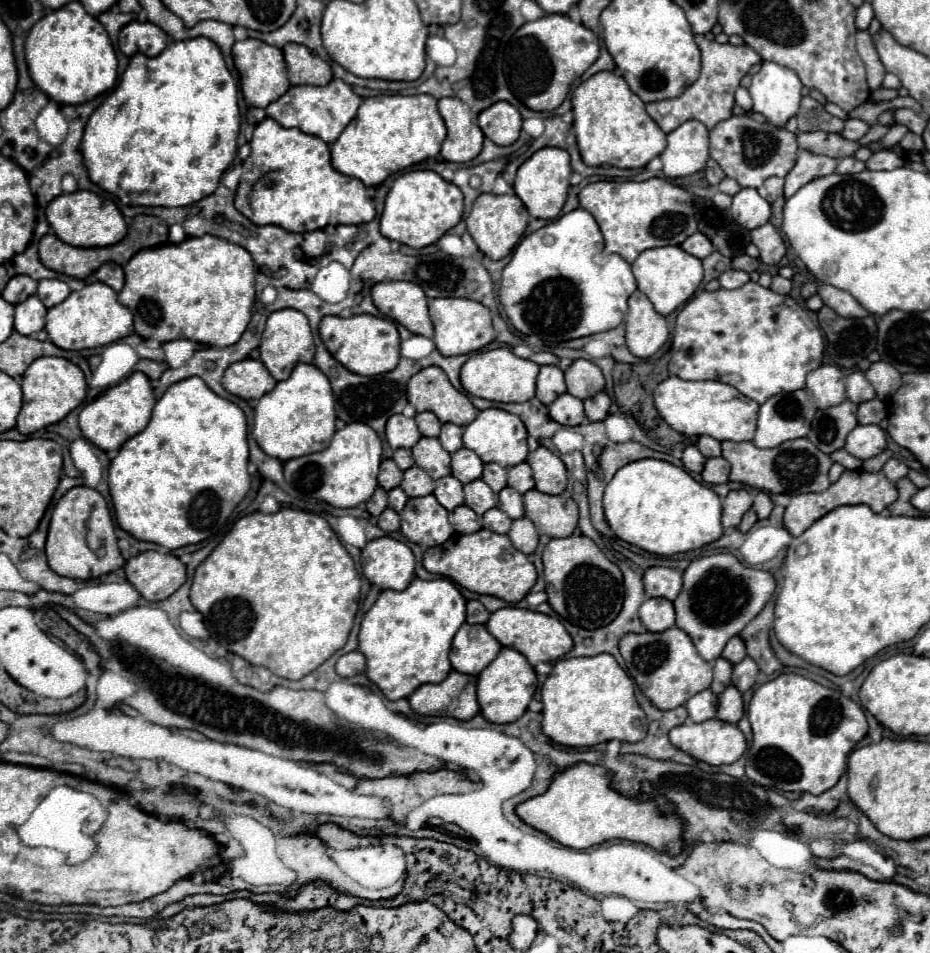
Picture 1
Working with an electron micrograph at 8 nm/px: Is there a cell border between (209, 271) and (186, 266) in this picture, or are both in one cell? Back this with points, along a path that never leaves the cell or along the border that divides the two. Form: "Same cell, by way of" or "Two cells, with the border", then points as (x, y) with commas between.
Same cell, by way of (198, 269)

